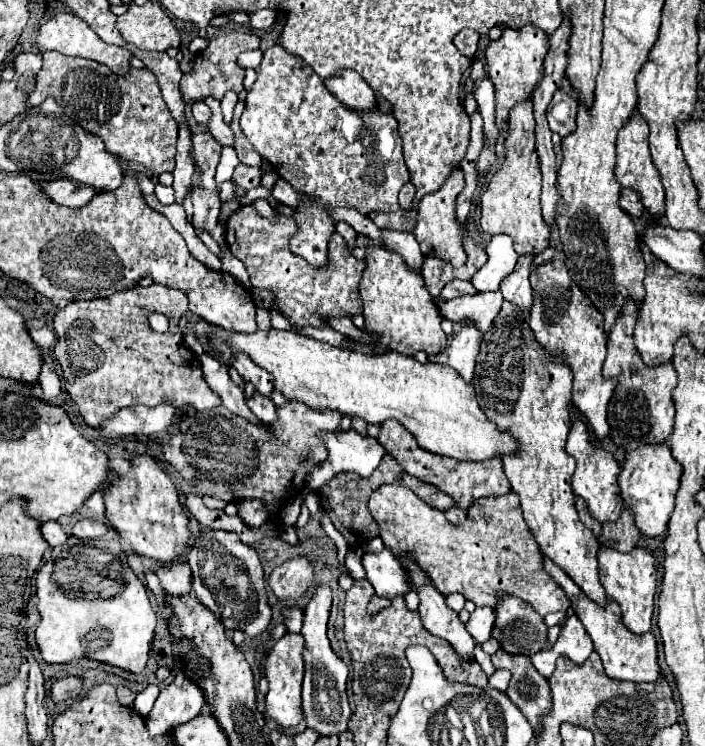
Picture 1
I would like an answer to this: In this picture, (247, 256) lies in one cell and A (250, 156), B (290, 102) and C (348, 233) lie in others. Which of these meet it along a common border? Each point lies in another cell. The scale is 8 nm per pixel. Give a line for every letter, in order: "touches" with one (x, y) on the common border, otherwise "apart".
A: apart
B: touches (300, 256)
C: touches (342, 238)

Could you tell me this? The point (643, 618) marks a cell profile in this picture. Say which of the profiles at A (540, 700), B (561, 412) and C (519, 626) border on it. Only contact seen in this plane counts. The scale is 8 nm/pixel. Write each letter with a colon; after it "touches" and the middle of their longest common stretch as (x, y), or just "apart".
A: apart
B: touches (599, 576)
C: apart

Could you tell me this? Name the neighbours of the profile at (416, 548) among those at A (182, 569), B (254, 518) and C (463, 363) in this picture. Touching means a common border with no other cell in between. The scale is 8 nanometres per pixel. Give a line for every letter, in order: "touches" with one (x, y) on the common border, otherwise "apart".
A: apart
B: apart
C: apart

